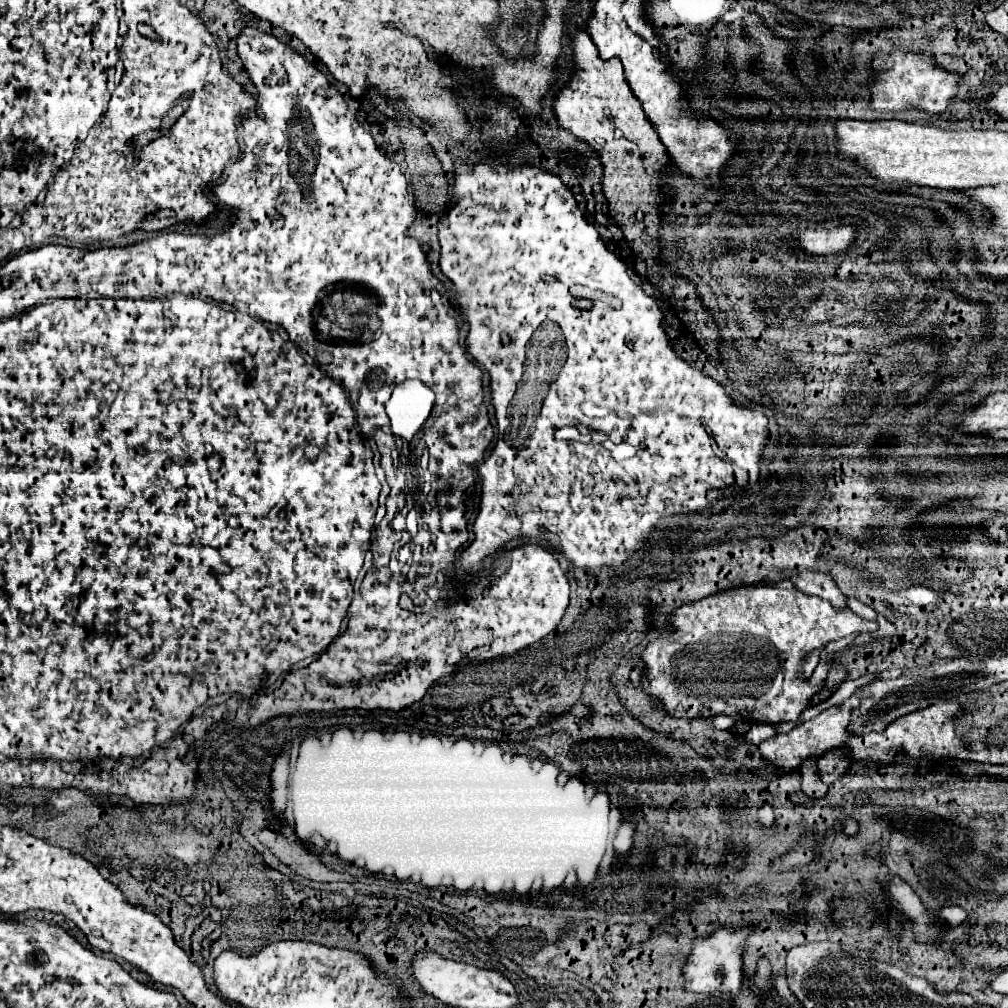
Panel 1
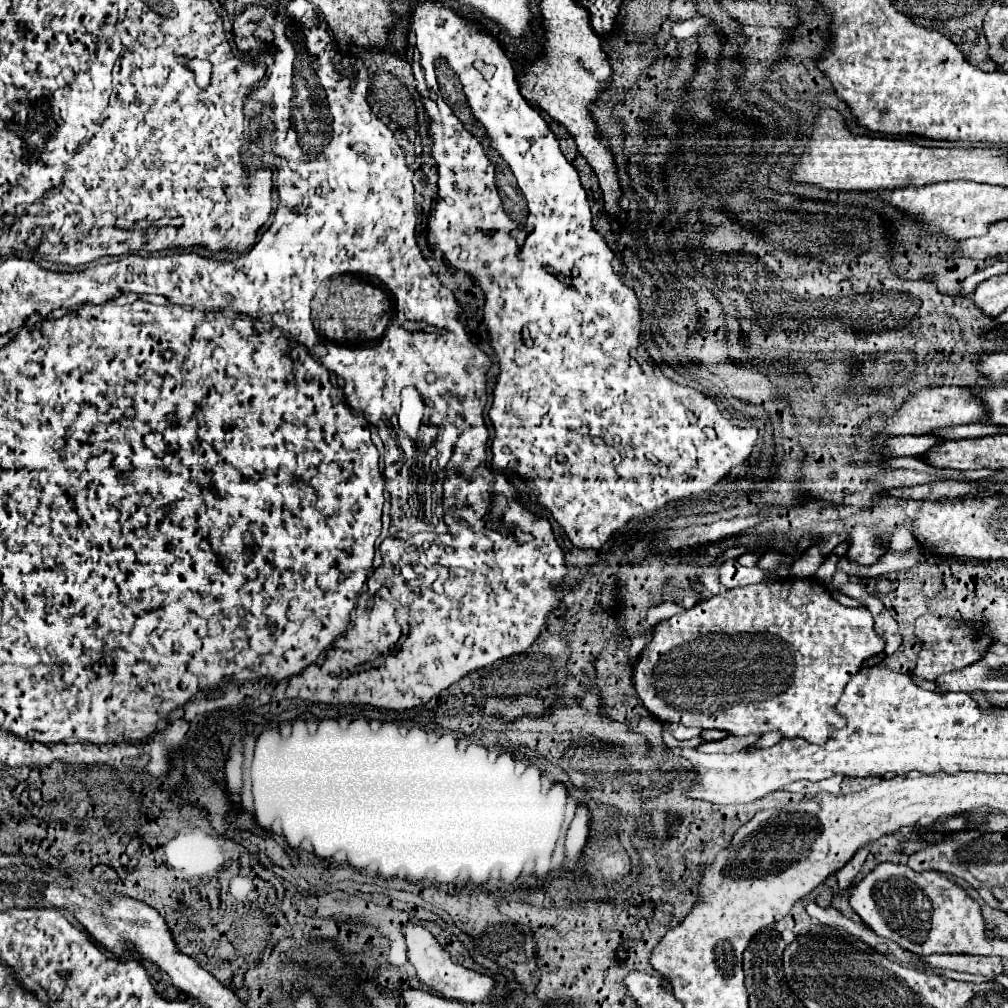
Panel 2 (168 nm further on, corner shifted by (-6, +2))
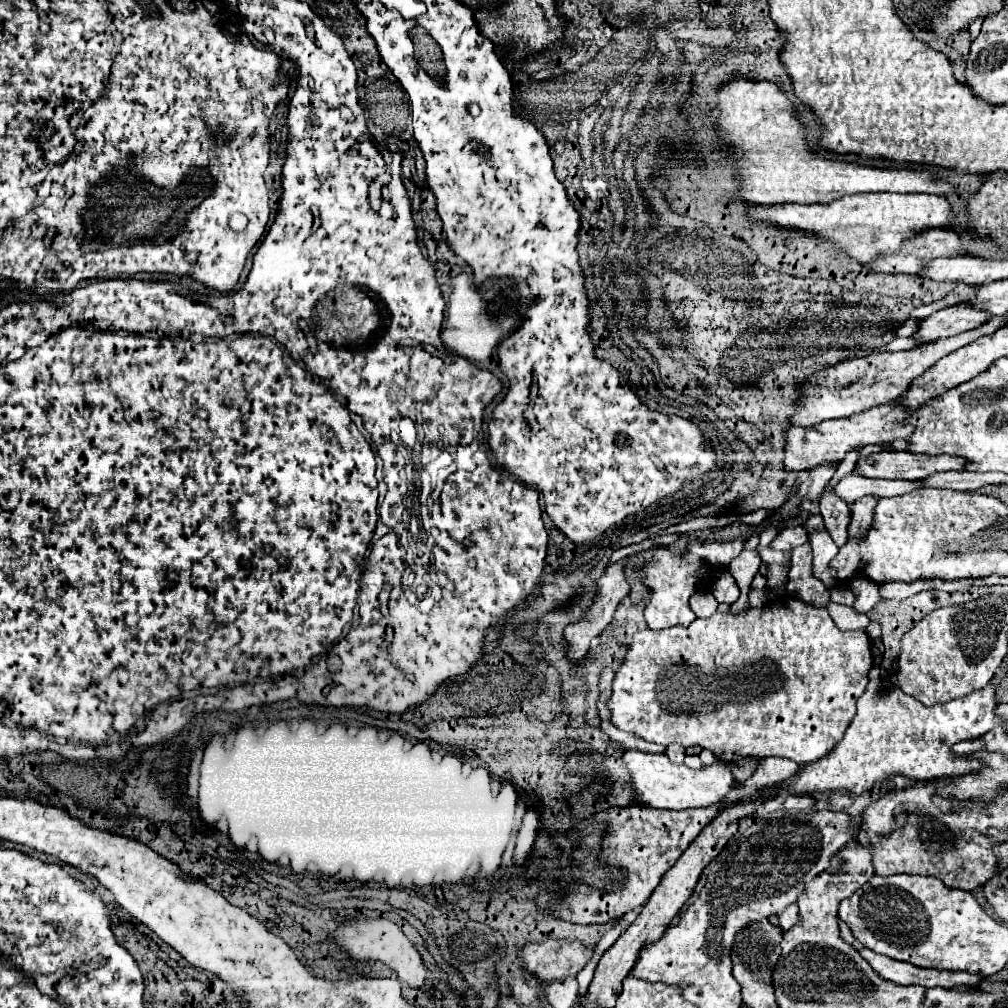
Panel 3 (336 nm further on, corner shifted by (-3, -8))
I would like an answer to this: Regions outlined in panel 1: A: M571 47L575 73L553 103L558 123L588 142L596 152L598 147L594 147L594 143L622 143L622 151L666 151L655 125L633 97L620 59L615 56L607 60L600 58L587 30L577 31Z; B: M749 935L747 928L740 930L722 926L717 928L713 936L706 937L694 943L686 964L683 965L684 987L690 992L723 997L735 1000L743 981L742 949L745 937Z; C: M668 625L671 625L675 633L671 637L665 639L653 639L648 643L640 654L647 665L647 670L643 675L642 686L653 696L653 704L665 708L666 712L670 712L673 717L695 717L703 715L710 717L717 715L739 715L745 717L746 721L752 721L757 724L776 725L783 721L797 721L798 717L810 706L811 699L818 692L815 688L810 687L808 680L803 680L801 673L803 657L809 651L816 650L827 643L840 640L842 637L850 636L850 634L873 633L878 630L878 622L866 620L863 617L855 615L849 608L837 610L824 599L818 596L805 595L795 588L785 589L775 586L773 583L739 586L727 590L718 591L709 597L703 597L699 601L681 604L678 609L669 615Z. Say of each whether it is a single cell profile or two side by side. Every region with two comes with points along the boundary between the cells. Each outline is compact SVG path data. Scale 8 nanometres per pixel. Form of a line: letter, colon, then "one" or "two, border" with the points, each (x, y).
A: one
B: one
C: one

